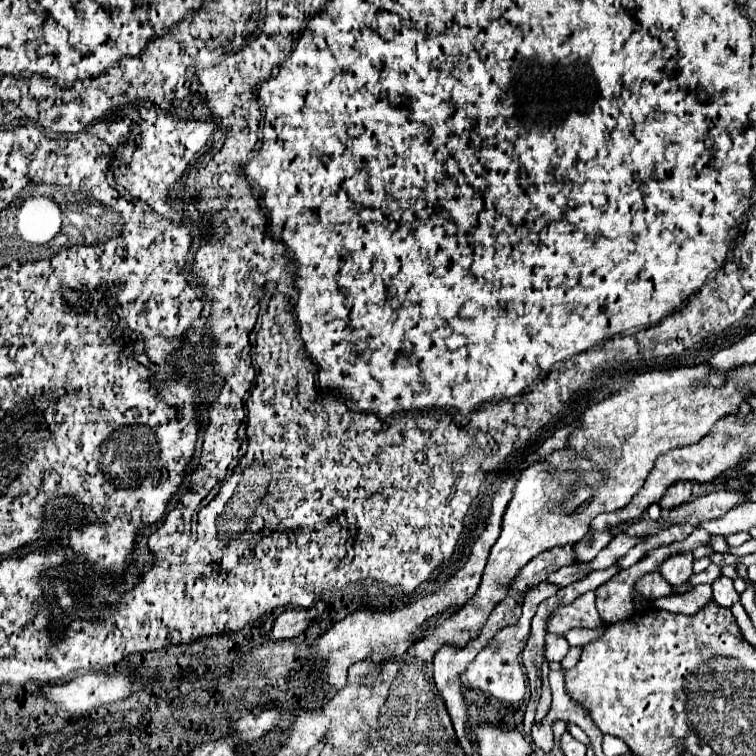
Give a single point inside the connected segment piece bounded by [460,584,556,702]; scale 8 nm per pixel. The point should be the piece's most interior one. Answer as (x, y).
(496, 670)

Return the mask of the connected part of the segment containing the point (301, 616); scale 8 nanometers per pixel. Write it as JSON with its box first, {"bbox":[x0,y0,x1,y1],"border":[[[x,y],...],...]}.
{"bbox":[272,610,312,640],"border":[[[286,610],[282,612],[272,628],[272,638],[274,640],[290,640],[302,634],[308,624],[312,622],[312,612],[310,610]]]}

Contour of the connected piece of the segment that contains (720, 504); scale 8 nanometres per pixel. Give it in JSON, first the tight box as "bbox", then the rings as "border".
{"bbox":[664,490,744,526],"border":[[[728,490],[712,492],[712,494],[694,498],[692,502],[686,502],[686,504],[672,508],[664,526],[686,524],[686,522],[692,526],[698,526],[704,520],[714,520],[714,518],[724,516],[730,508],[734,508],[740,502],[744,502],[742,492],[728,492]]]}

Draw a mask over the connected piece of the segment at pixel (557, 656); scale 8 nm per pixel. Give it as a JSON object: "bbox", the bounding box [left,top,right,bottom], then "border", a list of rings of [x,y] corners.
{"bbox":[544,634,568,662],"border":[[[548,634],[546,636],[546,650],[544,650],[544,656],[550,660],[550,662],[560,662],[566,652],[568,652],[568,642],[564,636],[556,636],[556,634]]]}

